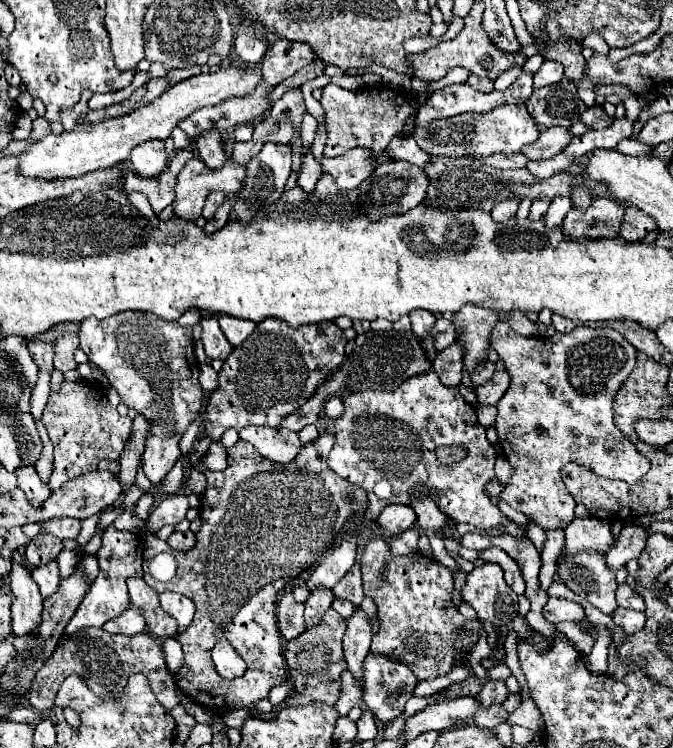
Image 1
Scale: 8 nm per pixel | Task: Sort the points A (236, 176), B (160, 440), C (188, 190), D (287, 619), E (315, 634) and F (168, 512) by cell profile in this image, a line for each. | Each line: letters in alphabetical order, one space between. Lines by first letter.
A C
B
D
E
F

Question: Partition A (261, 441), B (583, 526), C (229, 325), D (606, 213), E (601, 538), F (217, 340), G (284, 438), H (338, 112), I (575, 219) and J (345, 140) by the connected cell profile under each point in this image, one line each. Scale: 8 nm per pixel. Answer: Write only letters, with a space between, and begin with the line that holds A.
A G
B E
C
D I
F
H J

